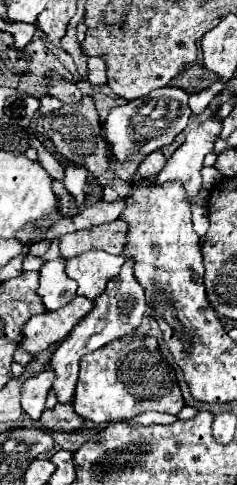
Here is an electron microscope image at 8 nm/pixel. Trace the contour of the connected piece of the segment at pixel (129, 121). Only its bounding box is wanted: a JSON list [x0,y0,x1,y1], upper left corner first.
[106,88,190,182]

